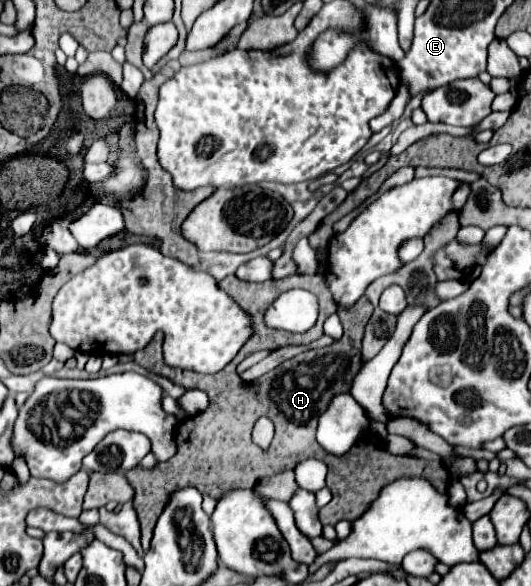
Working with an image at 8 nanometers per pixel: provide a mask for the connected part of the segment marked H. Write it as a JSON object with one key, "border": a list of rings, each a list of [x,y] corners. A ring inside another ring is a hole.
{"border":[[[227,276],[219,282],[219,288],[223,292],[227,292],[251,316],[251,324],[253,324],[253,334],[243,344],[243,350],[239,350],[239,354],[219,374],[195,374],[189,370],[171,368],[171,366],[167,368],[163,362],[163,352],[161,352],[161,342],[159,342],[159,340],[163,340],[163,332],[157,332],[153,336],[155,342],[151,340],[147,344],[147,348],[135,352],[135,362],[141,364],[143,368],[147,368],[155,374],[169,376],[175,384],[185,386],[189,390],[193,390],[193,388],[205,390],[211,398],[211,406],[207,408],[207,412],[197,414],[197,416],[189,418],[189,424],[185,420],[179,426],[179,434],[187,434],[189,440],[185,444],[179,444],[179,452],[175,458],[171,458],[169,462],[157,464],[153,470],[137,466],[137,468],[125,472],[127,482],[135,490],[133,508],[139,516],[139,522],[141,522],[143,550],[149,550],[149,542],[153,538],[153,528],[157,524],[157,518],[163,512],[163,506],[167,504],[169,494],[173,490],[185,488],[185,486],[195,486],[199,492],[209,494],[213,498],[219,498],[223,494],[223,490],[253,488],[259,478],[271,476],[271,474],[281,472],[285,468],[295,468],[295,464],[305,460],[305,458],[317,458],[329,466],[327,486],[333,492],[333,500],[319,509],[318,516],[323,525],[335,526],[339,520],[355,520],[367,510],[367,506],[363,506],[363,474],[375,474],[375,498],[387,482],[393,482],[393,480],[403,478],[403,476],[419,476],[419,474],[425,474],[425,478],[431,480],[439,492],[447,490],[451,476],[449,476],[449,470],[445,468],[445,464],[441,464],[441,460],[423,460],[423,458],[415,458],[415,456],[395,456],[395,454],[383,450],[379,446],[379,440],[373,434],[371,434],[371,440],[369,440],[369,434],[363,436],[359,440],[359,444],[355,444],[343,456],[333,456],[333,454],[325,452],[315,440],[319,416],[327,410],[327,406],[335,394],[351,390],[353,378],[357,376],[357,372],[363,366],[361,340],[363,340],[365,324],[369,322],[369,318],[373,314],[373,304],[365,296],[357,300],[353,310],[337,312],[339,318],[345,322],[345,334],[341,340],[333,342],[327,348],[315,348],[315,350],[307,350],[303,354],[297,354],[295,358],[291,358],[289,362],[283,362],[273,372],[261,376],[257,380],[257,388],[255,388],[255,384],[239,382],[239,376],[235,372],[237,364],[245,356],[253,354],[257,350],[279,350],[283,346],[307,344],[307,342],[317,340],[321,336],[325,318],[329,318],[335,312],[335,302],[333,302],[331,292],[329,292],[323,278],[303,278],[303,290],[309,290],[319,298],[319,308],[321,308],[319,320],[305,334],[287,334],[285,330],[271,330],[263,324],[263,310],[281,292],[287,292],[293,288],[293,286],[287,286],[287,280],[267,280],[267,282],[251,284],[251,282],[239,282],[239,278],[235,278],[235,276]],[[261,416],[271,418],[271,422],[275,424],[273,446],[267,452],[257,448],[251,440],[253,424]],[[239,422],[249,424],[249,426],[239,426]],[[369,442],[371,442],[371,456],[369,456]],[[189,458],[195,458],[195,462],[207,460],[209,468],[203,474],[185,472],[183,466],[187,464]],[[369,458],[371,458],[371,464],[369,464]]]}

